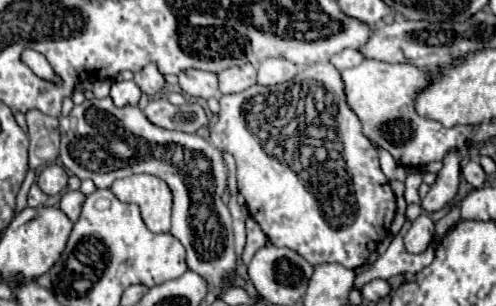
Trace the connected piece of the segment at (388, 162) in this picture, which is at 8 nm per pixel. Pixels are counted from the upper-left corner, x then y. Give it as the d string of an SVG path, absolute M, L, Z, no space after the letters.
M380 151L380 167L382 173L390 179L390 181L404 181L406 179L406 169L400 167L392 155L388 155L388 151Z

